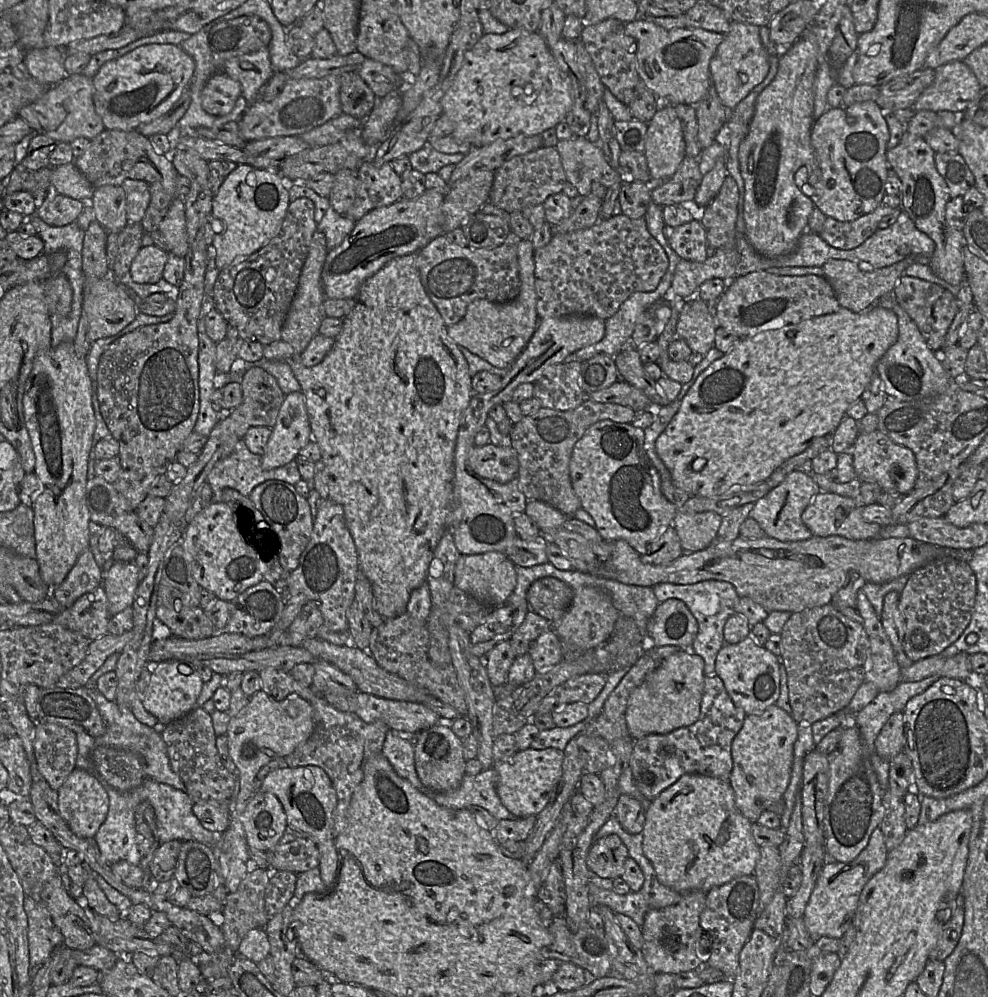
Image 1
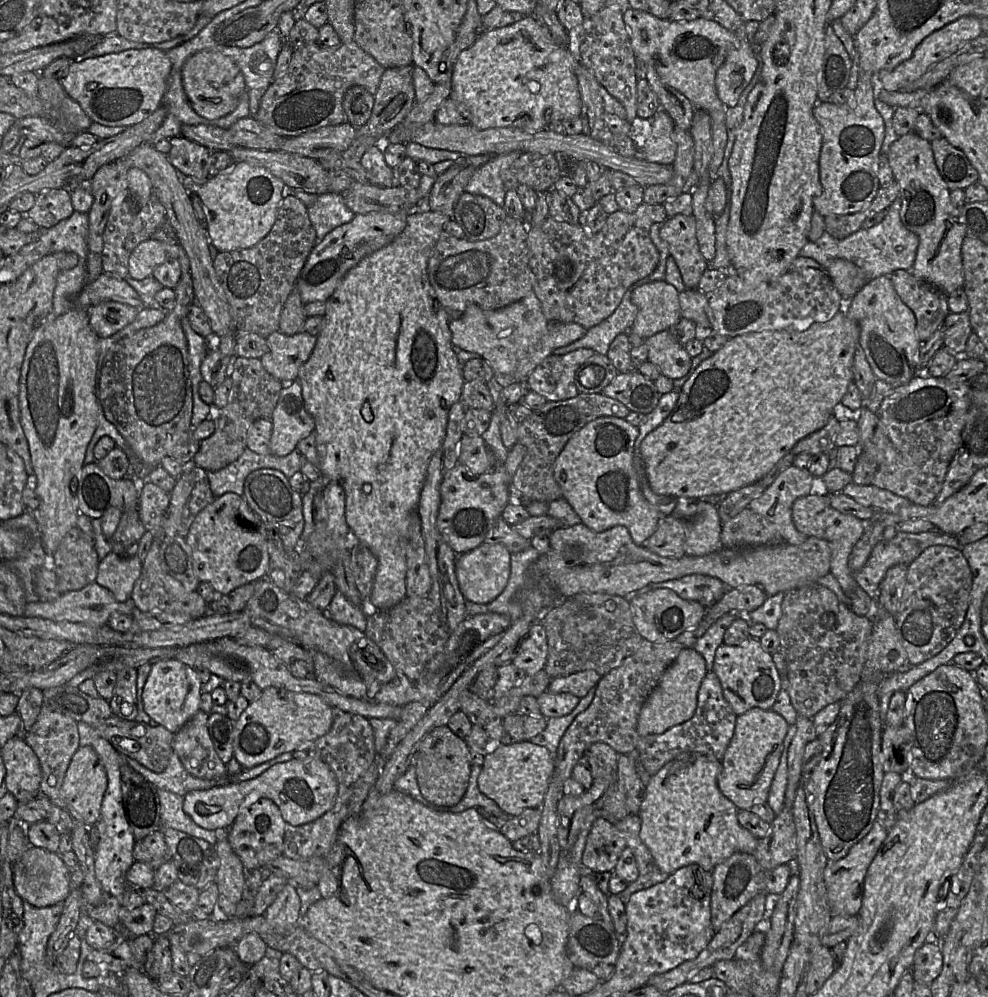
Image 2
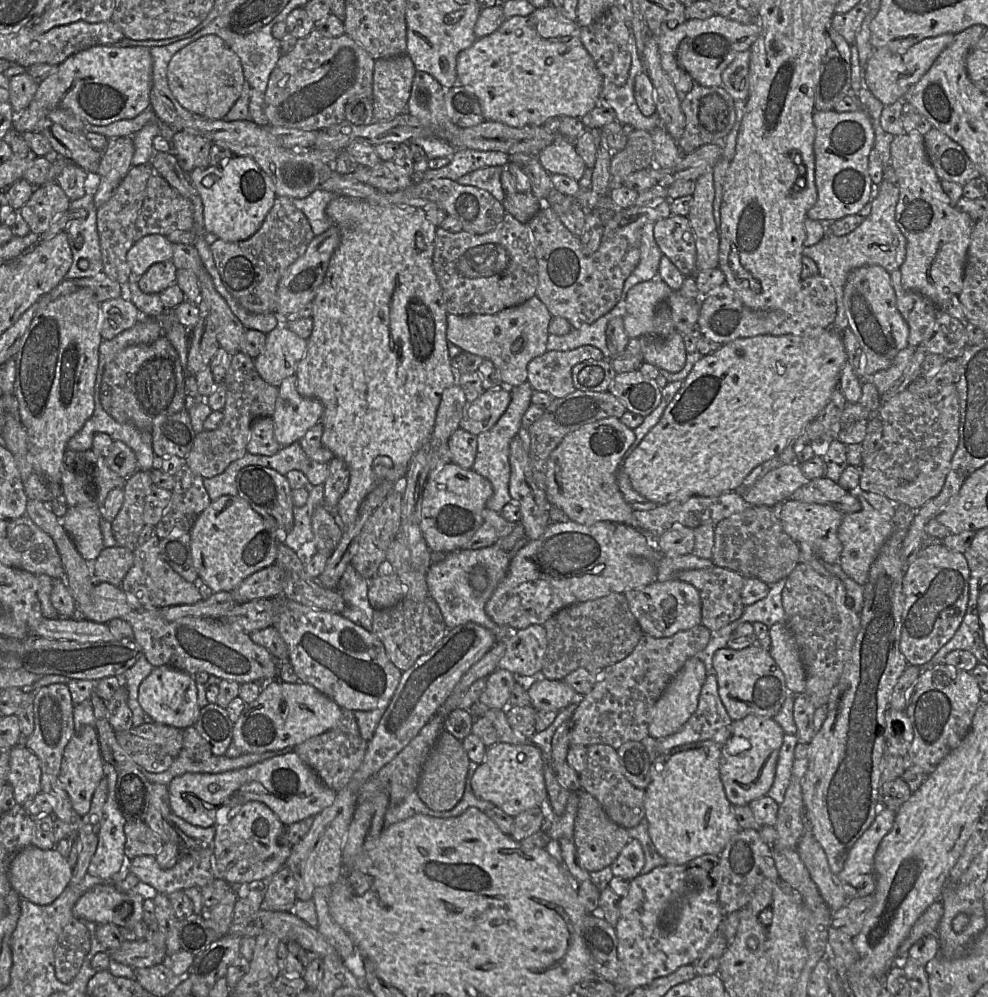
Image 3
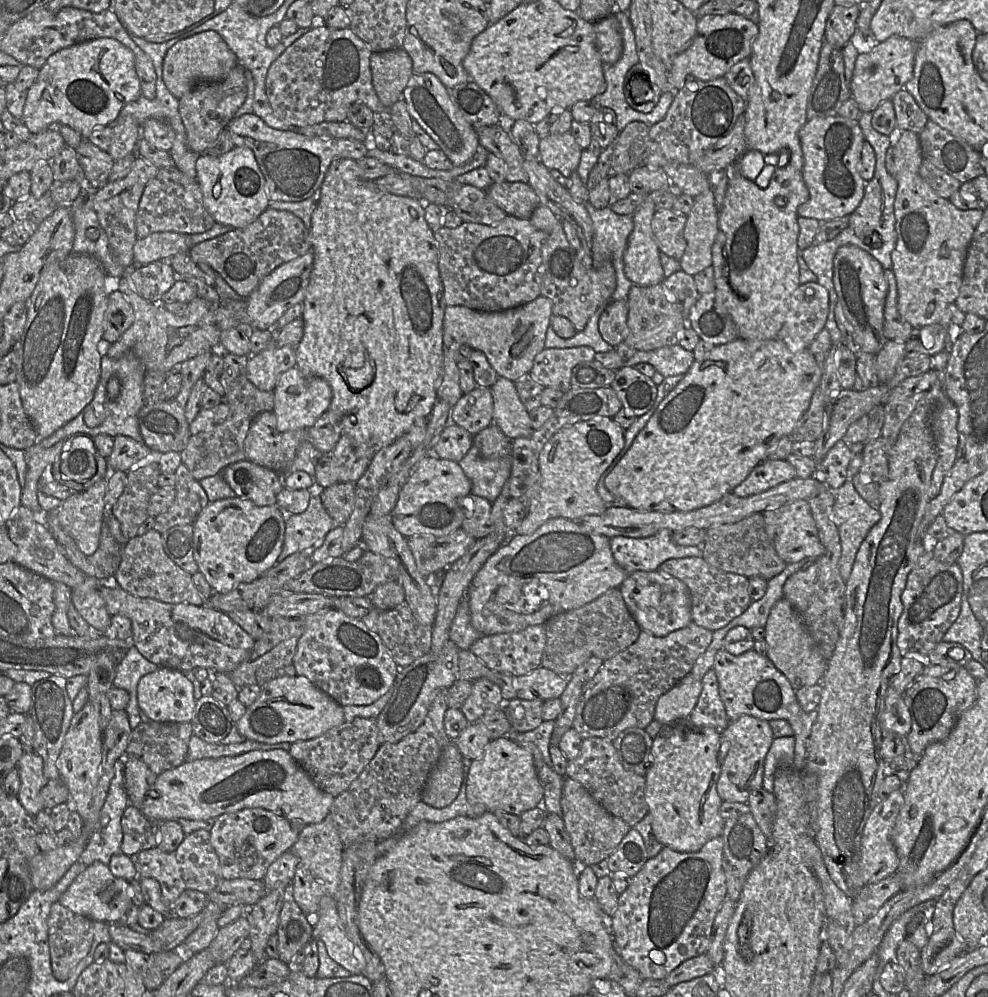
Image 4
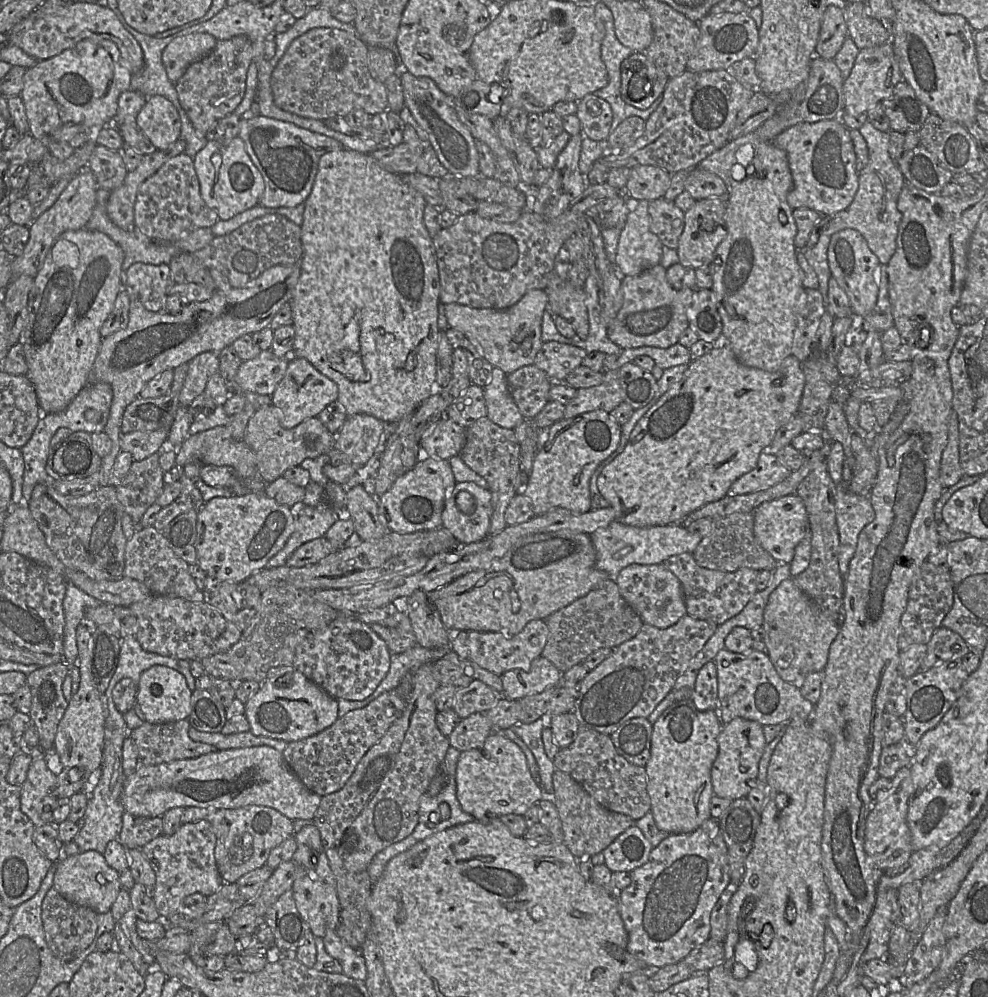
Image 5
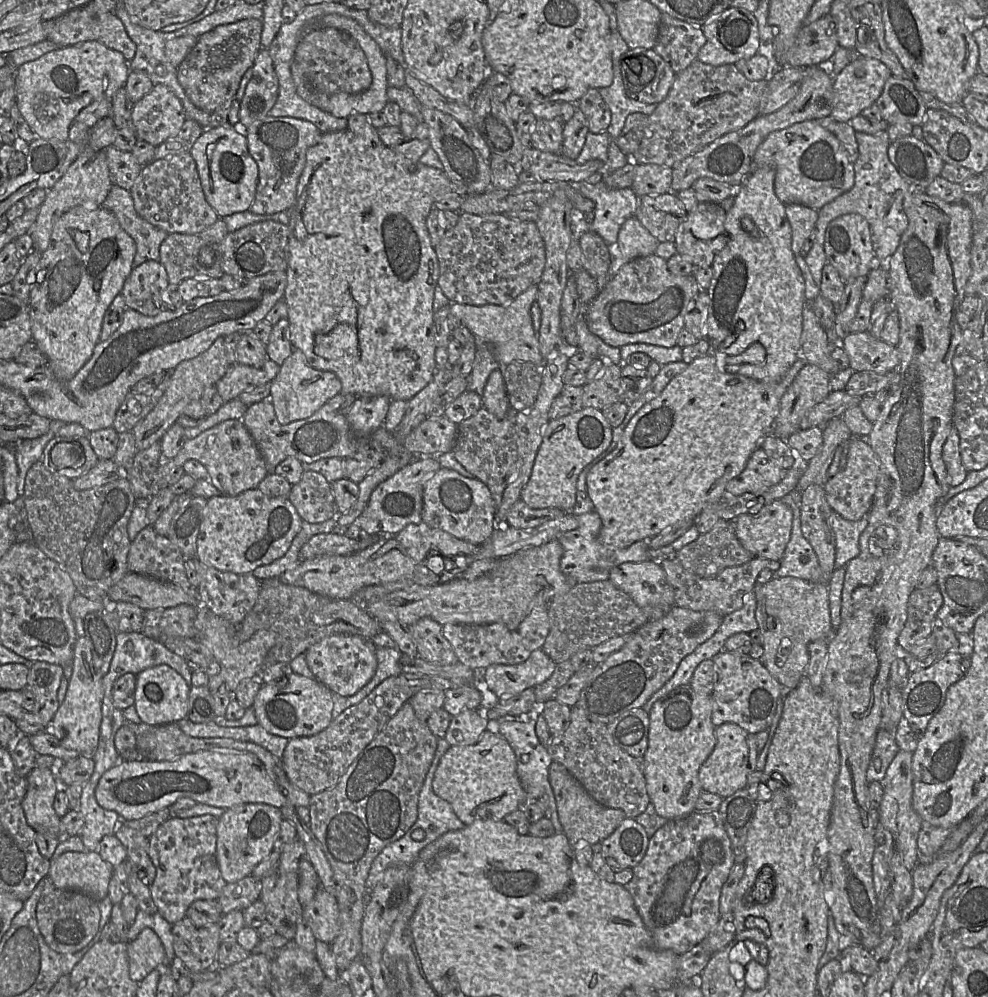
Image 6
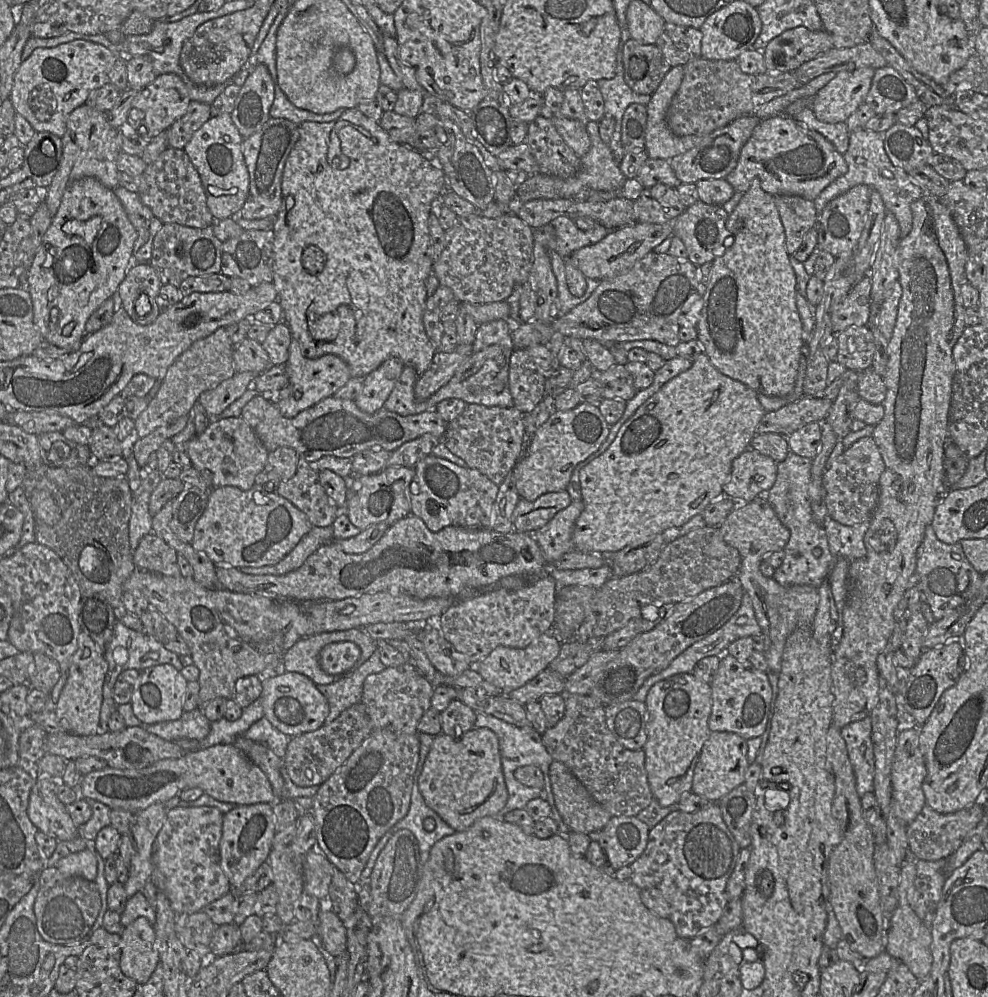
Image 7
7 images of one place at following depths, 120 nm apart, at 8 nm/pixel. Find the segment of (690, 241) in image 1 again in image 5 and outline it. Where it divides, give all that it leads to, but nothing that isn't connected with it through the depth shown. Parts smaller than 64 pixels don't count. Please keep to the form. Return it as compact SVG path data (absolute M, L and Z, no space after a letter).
M662 197L649 202L648 213L650 230L663 246L676 250L684 229L684 212Z

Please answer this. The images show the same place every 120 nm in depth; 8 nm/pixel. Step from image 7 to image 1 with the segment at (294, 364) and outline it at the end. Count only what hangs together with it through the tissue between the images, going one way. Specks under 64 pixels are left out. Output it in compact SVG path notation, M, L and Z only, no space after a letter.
M302 391L291 392L285 395L283 404L278 413L276 424L272 429L271 436L262 457L261 467L271 470L286 465L295 460L299 452L312 441L312 430L307 414L305 395Z

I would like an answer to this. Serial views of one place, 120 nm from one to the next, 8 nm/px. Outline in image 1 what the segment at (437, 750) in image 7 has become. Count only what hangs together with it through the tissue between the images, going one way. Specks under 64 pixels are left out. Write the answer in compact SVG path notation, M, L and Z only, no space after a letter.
M530 747L526 750L518 750L507 761L494 762L493 768L498 773L498 783L496 790L502 804L516 818L537 816L548 804L561 779L563 758L564 754L561 750L555 748L537 750Z

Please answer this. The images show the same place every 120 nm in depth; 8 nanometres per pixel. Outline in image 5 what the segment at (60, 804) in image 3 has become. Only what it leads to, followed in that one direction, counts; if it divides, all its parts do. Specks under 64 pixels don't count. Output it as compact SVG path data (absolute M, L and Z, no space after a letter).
M65 662L43 666L27 676L32 694L29 716L39 735L39 747L46 753L54 749L59 722L68 707L62 691L69 665Z

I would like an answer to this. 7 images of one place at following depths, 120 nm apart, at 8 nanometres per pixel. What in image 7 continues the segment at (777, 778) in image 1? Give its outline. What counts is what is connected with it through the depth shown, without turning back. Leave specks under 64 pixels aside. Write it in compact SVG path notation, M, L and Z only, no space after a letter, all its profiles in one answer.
M711 732L696 763L691 792L718 803L723 796L745 782L745 772L749 766L747 752L747 740L740 735L732 732Z

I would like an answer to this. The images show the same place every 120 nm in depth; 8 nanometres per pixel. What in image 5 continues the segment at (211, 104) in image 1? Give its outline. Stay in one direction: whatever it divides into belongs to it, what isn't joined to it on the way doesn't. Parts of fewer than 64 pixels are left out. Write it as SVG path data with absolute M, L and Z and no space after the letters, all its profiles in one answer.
M192 33L174 38L162 53L169 80L176 84L187 67L209 54L216 43L217 39L208 33Z

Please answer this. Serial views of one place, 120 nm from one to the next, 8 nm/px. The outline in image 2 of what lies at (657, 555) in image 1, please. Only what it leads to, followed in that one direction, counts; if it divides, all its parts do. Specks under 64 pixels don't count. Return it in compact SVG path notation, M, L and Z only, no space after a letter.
M672 515L662 516L655 532L645 542L645 547L662 557L680 558L685 555L684 519Z

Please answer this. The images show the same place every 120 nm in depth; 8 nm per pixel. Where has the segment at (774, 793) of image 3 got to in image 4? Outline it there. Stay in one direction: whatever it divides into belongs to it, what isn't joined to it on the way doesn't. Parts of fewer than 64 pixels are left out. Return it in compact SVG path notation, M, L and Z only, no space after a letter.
M794 736L774 738L764 762L763 788L773 793L774 775L780 767L793 767Z

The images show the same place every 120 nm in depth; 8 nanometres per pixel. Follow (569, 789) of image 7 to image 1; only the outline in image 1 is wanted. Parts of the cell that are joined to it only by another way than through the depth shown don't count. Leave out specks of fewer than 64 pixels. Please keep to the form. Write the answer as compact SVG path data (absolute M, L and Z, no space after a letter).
M615 834L596 839L588 853L588 868L601 878L621 877L625 862L629 857L628 849Z

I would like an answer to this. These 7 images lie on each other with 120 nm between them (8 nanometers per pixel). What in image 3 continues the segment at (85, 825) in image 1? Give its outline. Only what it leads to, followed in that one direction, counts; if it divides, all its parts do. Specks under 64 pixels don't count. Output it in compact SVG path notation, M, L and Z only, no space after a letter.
M84 726L65 747L59 774L61 786L67 792L74 810L81 817L89 812L94 792L104 777L103 764L96 728Z

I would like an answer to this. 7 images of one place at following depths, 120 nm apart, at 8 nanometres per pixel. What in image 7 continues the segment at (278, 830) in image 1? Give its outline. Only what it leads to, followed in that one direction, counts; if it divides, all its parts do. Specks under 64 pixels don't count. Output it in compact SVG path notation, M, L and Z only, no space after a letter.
M271 804L239 805L224 815L220 841L221 867L232 890L239 888L267 862L275 835L275 816Z

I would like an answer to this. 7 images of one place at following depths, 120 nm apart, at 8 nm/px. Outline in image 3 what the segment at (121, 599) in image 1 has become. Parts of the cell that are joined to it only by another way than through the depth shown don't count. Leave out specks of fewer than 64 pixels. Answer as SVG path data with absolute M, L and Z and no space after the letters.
M121 546L104 548L92 564L92 576L99 582L121 587L134 562L133 551Z

